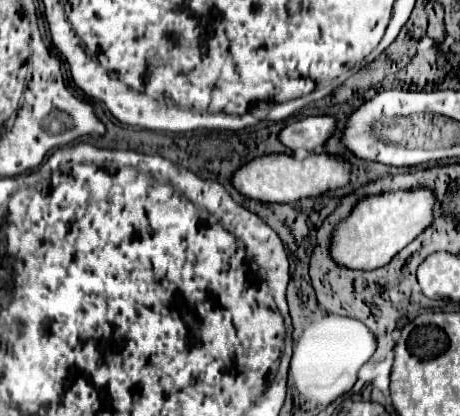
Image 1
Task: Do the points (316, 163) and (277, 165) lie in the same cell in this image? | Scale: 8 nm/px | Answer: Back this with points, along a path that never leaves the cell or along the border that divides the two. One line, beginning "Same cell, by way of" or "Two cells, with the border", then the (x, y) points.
Same cell, by way of (307, 169)

